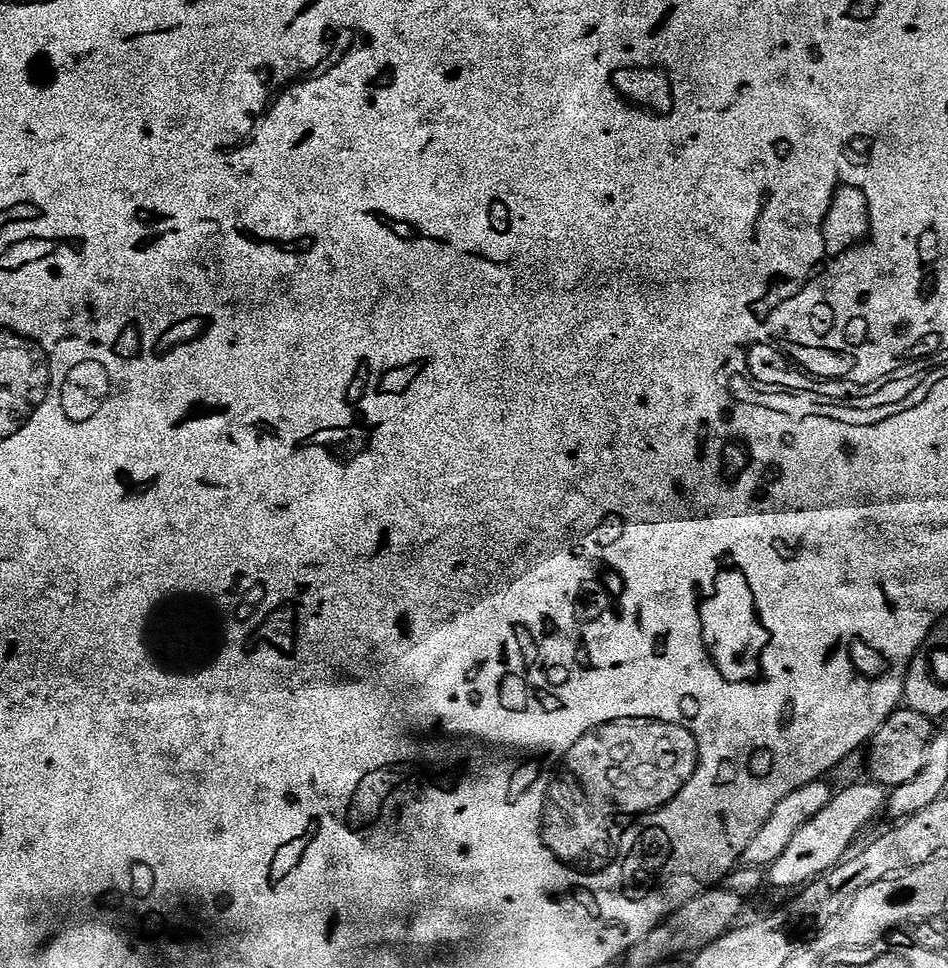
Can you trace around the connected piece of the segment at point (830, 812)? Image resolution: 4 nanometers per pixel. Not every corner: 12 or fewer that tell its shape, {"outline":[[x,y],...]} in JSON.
{"outline":[[875,782],[841,787],[766,870],[799,890],[853,851],[886,808]]}

